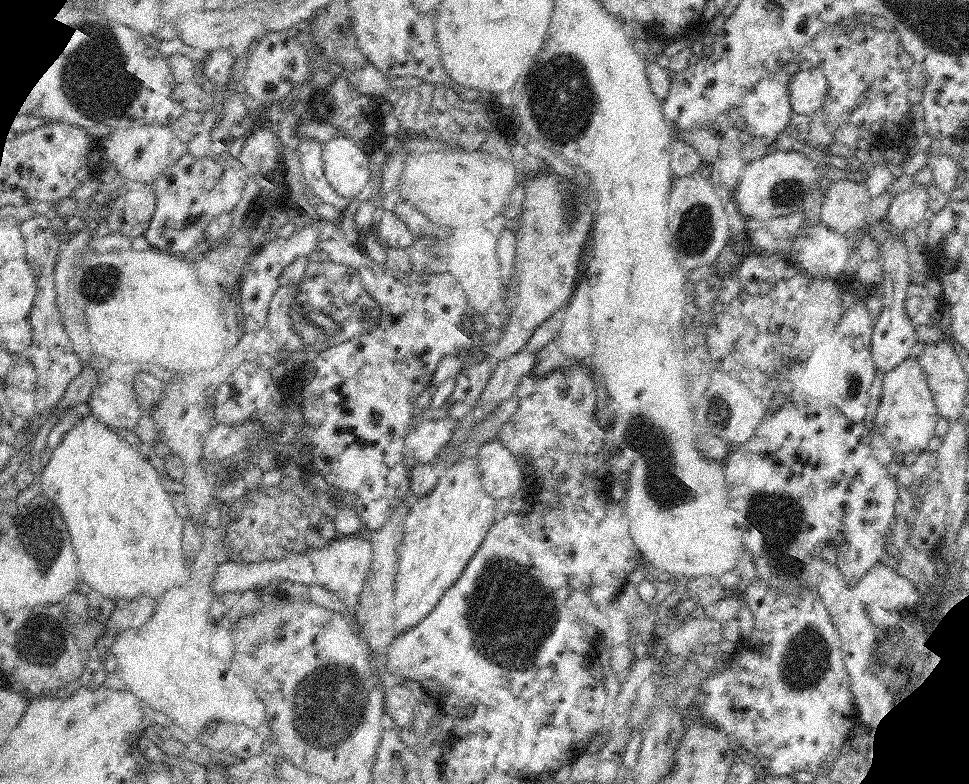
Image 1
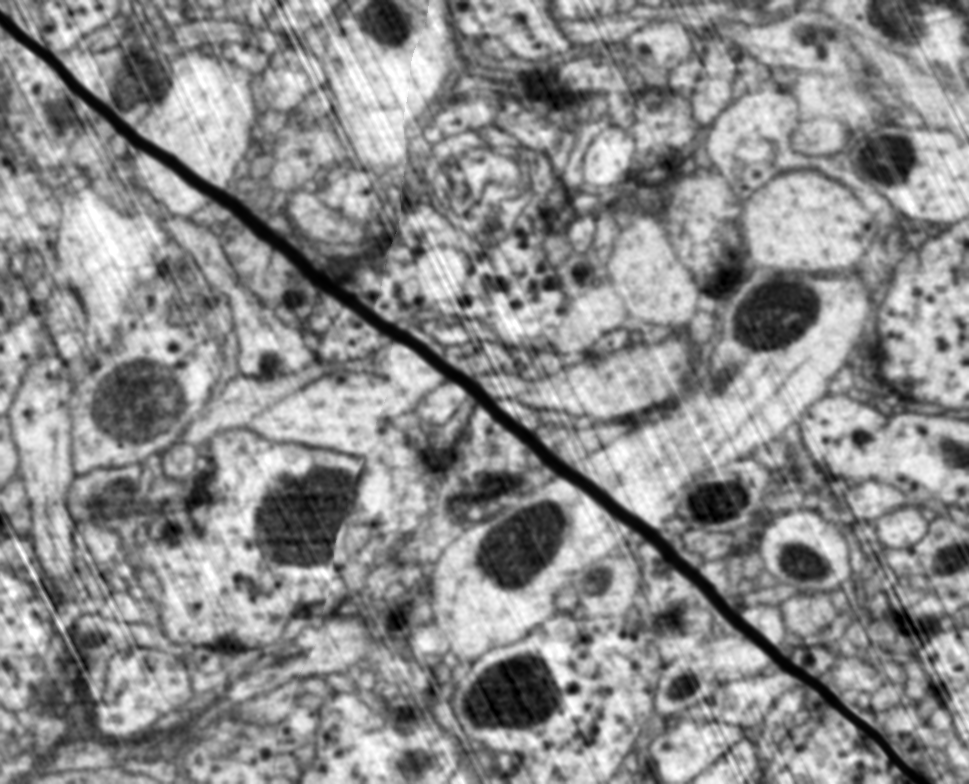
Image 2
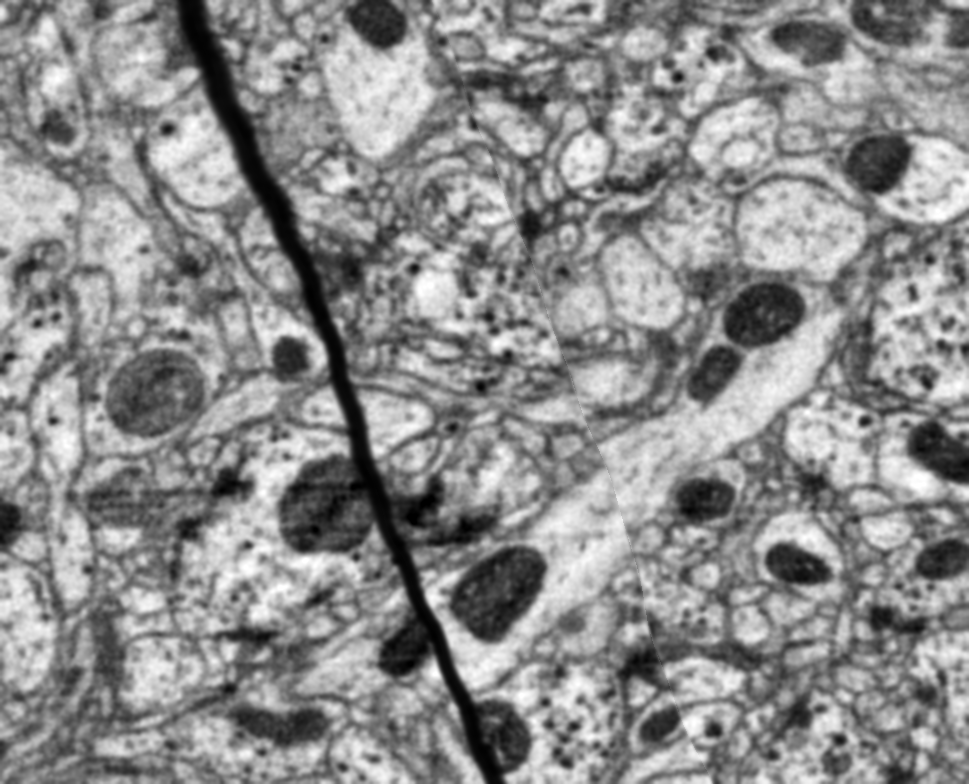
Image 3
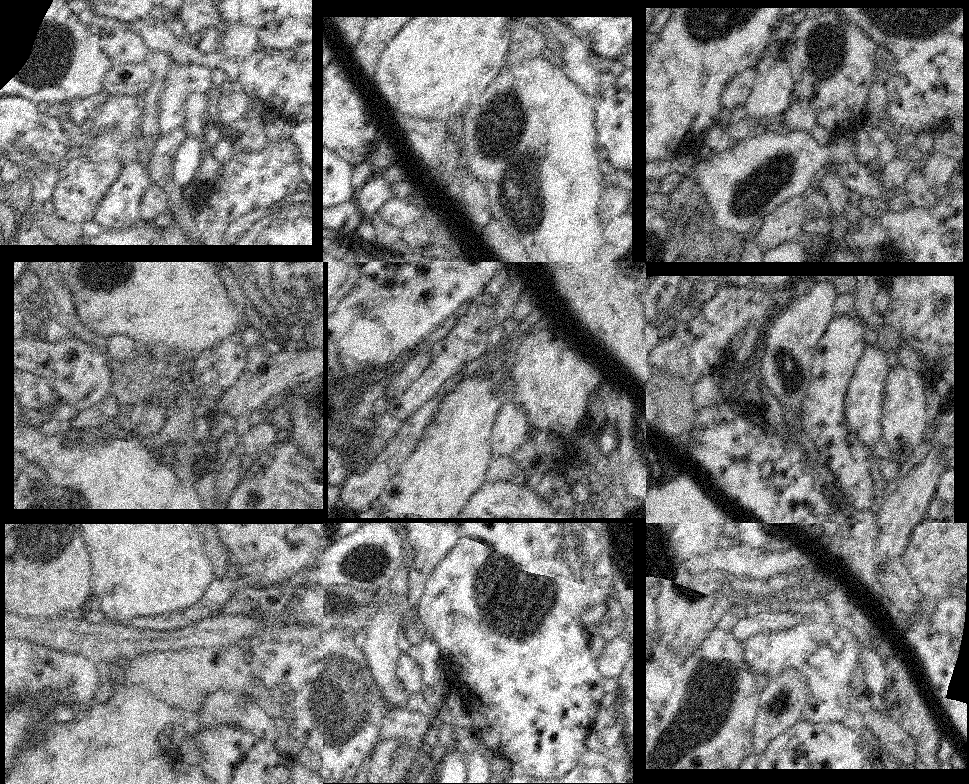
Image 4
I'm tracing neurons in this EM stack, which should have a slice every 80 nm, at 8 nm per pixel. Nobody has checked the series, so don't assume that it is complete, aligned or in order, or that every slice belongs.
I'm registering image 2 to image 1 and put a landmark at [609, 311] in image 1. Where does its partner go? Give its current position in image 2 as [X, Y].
[605, 470]

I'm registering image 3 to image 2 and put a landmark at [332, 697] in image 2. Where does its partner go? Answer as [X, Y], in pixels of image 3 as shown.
[340, 728]

